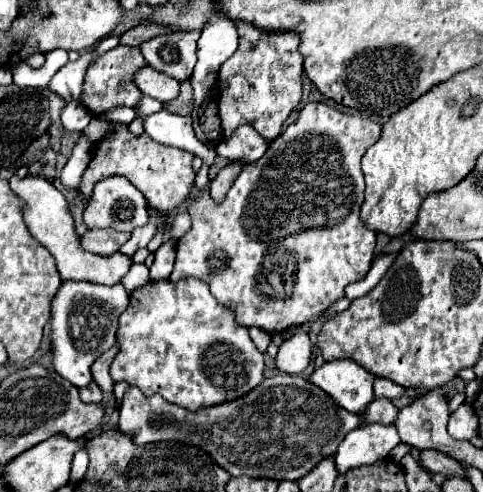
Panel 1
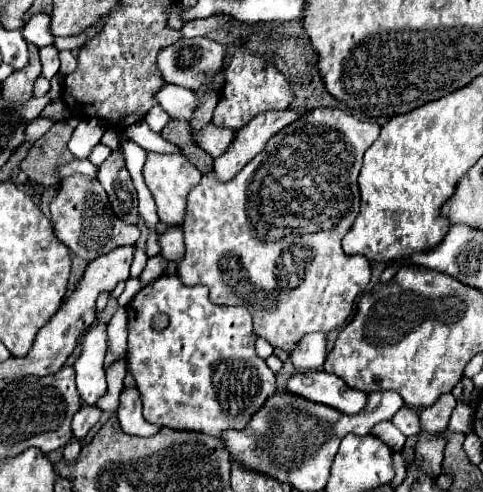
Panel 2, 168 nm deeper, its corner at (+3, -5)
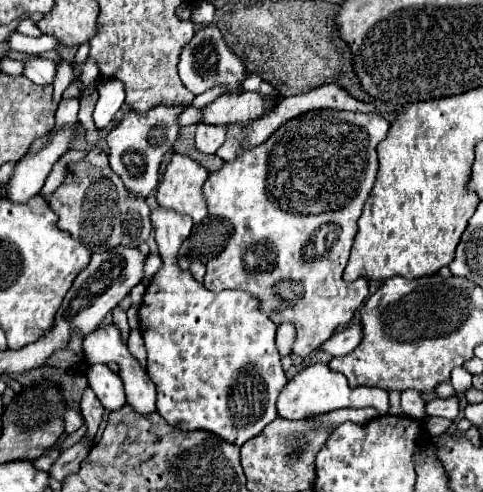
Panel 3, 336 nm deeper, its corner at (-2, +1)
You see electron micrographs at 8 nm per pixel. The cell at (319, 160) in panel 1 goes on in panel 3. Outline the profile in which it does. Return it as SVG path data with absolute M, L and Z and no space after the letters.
M332 109L310 111L284 123L258 147L240 149L238 157L224 163L224 167L212 173L204 185L204 197L210 209L208 217L226 219L232 229L218 231L216 235L216 253L206 263L204 287L210 291L242 289L256 295L260 299L262 313L274 323L280 323L276 333L276 347L280 355L290 355L292 345L294 353L300 357L316 351L330 335L338 331L338 327L346 327L350 323L356 309L368 295L366 279L346 283L342 279L342 271L350 257L362 207L378 173L376 145L386 139L388 129L390 123L380 115Z

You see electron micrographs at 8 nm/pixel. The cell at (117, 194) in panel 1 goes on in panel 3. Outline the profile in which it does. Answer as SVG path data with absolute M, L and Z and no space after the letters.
M158 105L158 109L150 109L150 113L126 113L124 119L108 133L106 141L112 171L122 177L128 191L146 197L158 185L162 159L168 151L172 151L172 145L178 139L178 115L186 107L188 105Z

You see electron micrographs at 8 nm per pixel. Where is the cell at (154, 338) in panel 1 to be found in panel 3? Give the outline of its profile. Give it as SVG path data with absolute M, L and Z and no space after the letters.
M158 207L150 211L150 221L164 267L156 273L154 281L146 289L140 307L140 333L148 353L146 373L158 391L156 411L170 425L176 425L182 431L210 431L224 441L242 447L278 417L276 397L288 379L280 365L280 353L274 343L276 325L260 311L258 297L244 291L208 291L192 277L190 271L182 271L178 267L178 247L184 243L184 239L188 239L192 229L192 219L188 215Z

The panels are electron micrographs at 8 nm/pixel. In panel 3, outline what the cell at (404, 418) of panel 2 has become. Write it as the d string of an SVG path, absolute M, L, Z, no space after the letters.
M450 397L450 399L434 399L426 405L426 411L430 417L446 417L446 419L456 419L458 417L458 409L460 401L458 397Z

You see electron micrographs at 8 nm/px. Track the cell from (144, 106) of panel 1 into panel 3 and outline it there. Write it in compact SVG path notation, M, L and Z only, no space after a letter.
M194 105L190 109L186 109L180 117L182 117L180 125L198 125L198 123L202 123L202 111L196 109Z

